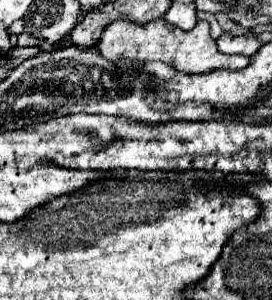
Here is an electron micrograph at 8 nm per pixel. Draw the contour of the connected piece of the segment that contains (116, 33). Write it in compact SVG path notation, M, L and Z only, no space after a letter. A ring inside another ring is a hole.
M121 18L105 28L105 32L97 44L97 50L101 52L103 58L107 58L111 62L117 62L119 58L129 58L129 60L135 60L141 64L151 62L151 60L161 60L185 74L203 74L203 72L211 72L211 70L219 70L219 68L241 70L241 68L249 66L249 62L251 62L249 56L221 54L217 50L215 40L209 34L209 22L203 22L203 20L199 20L193 30L185 32L185 30L169 24L163 18L157 18L143 26L129 22L127 18Z

